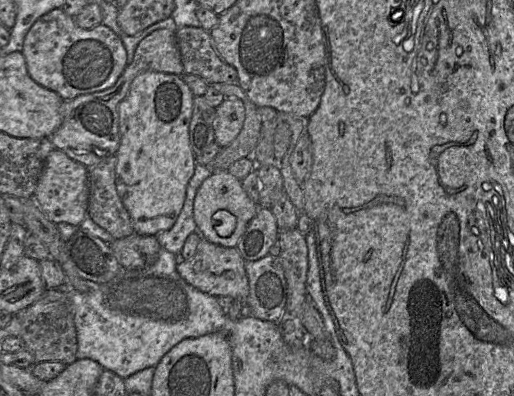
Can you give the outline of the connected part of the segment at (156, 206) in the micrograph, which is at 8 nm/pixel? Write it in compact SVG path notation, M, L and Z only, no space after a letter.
M149 70L134 78L127 95L118 105L119 147L115 182L134 233L155 236L168 230L181 211L186 186L196 164L189 141L193 99L182 75Z

